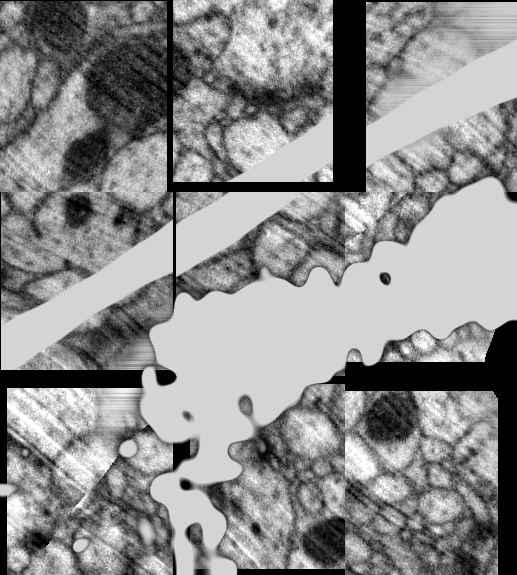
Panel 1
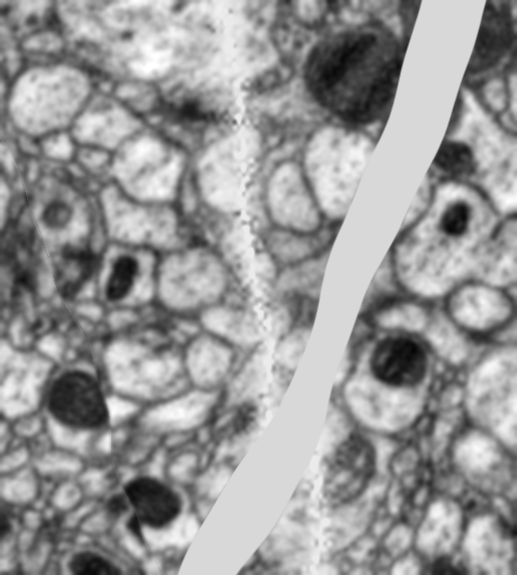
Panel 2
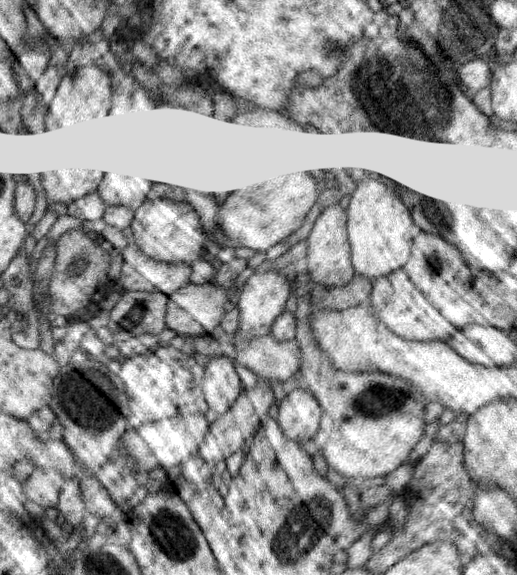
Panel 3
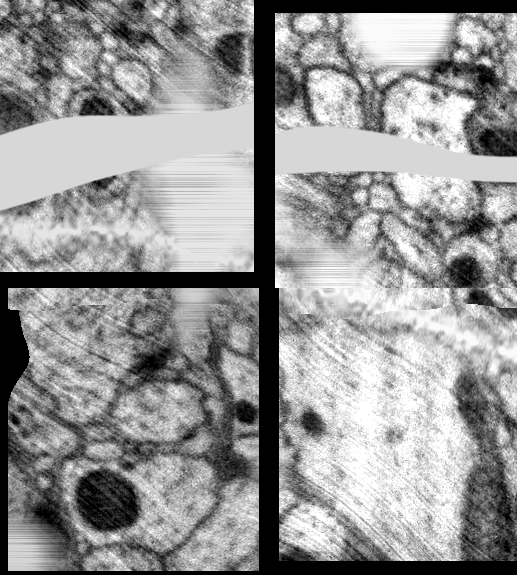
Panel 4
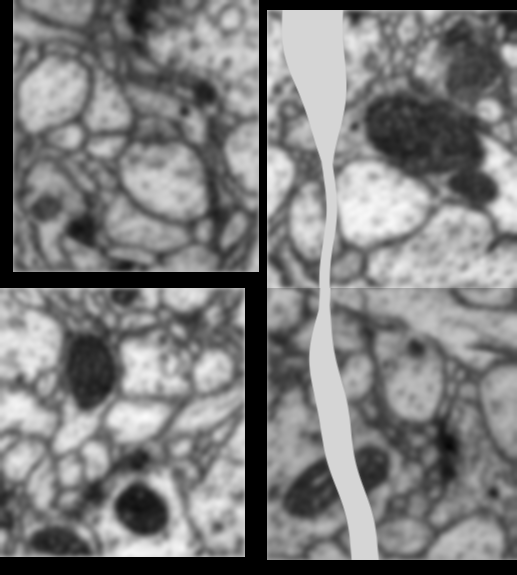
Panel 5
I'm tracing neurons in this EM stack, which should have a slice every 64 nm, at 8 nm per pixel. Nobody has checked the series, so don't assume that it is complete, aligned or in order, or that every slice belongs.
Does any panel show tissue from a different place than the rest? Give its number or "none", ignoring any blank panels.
4

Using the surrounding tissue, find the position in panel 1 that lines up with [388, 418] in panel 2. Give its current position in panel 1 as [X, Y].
[153, 460]

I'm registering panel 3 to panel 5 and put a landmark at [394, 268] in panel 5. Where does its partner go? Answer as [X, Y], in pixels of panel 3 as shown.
[394, 299]

